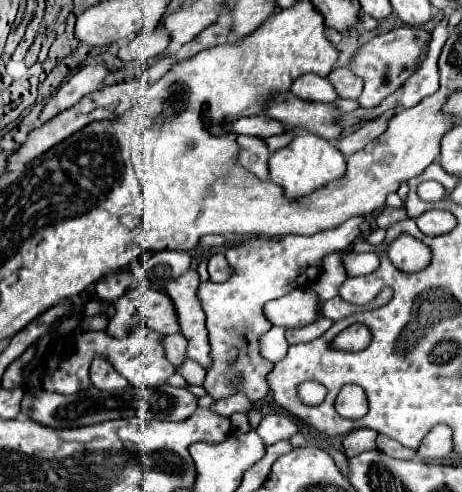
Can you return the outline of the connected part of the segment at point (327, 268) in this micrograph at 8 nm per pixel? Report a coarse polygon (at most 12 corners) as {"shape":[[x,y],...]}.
{"shape":[[342,252],[324,258],[324,272],[311,288],[320,302],[336,296],[348,278]]}

